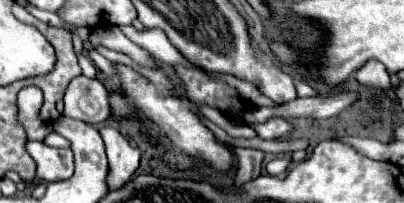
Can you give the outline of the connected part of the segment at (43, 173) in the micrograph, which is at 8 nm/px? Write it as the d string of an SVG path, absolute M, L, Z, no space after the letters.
M27 142L27 152L37 162L37 178L45 182L67 180L73 176L73 152L69 148L51 148L43 142Z

